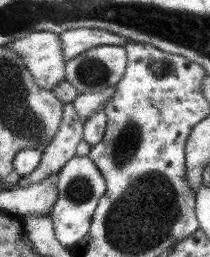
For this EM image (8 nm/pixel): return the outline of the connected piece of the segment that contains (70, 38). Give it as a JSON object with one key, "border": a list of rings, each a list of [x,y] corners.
{"border":[[[95,28],[72,29],[61,32],[58,36],[59,41],[61,41],[63,62],[69,61],[69,59],[94,46],[123,46],[127,42],[127,39],[117,34]]]}

